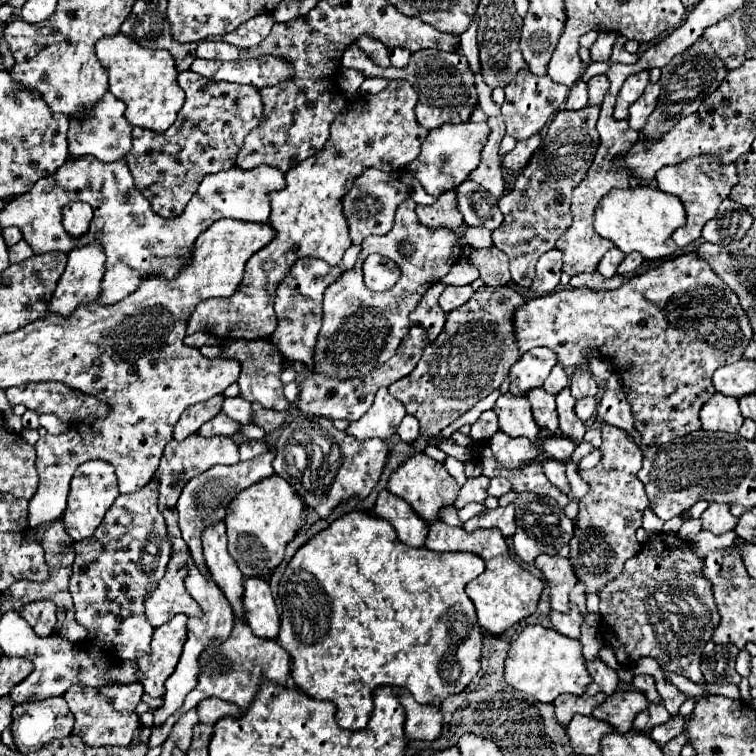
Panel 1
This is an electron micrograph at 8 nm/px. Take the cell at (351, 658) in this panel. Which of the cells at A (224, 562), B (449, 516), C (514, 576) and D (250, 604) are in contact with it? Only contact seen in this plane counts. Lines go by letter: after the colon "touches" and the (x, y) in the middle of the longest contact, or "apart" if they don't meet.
A: apart
B: apart
C: touches (470, 581)
D: touches (279, 615)

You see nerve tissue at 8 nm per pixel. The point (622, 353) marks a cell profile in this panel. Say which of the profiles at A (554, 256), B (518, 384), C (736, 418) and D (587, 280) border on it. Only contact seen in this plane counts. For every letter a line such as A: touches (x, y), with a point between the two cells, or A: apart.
A: touches (546, 294)
B: touches (543, 346)
C: touches (699, 410)
D: touches (597, 289)

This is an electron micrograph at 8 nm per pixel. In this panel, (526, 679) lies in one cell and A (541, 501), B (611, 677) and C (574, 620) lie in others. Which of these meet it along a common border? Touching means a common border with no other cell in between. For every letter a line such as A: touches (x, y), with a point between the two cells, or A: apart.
A: apart
B: touches (590, 675)
C: touches (562, 633)

